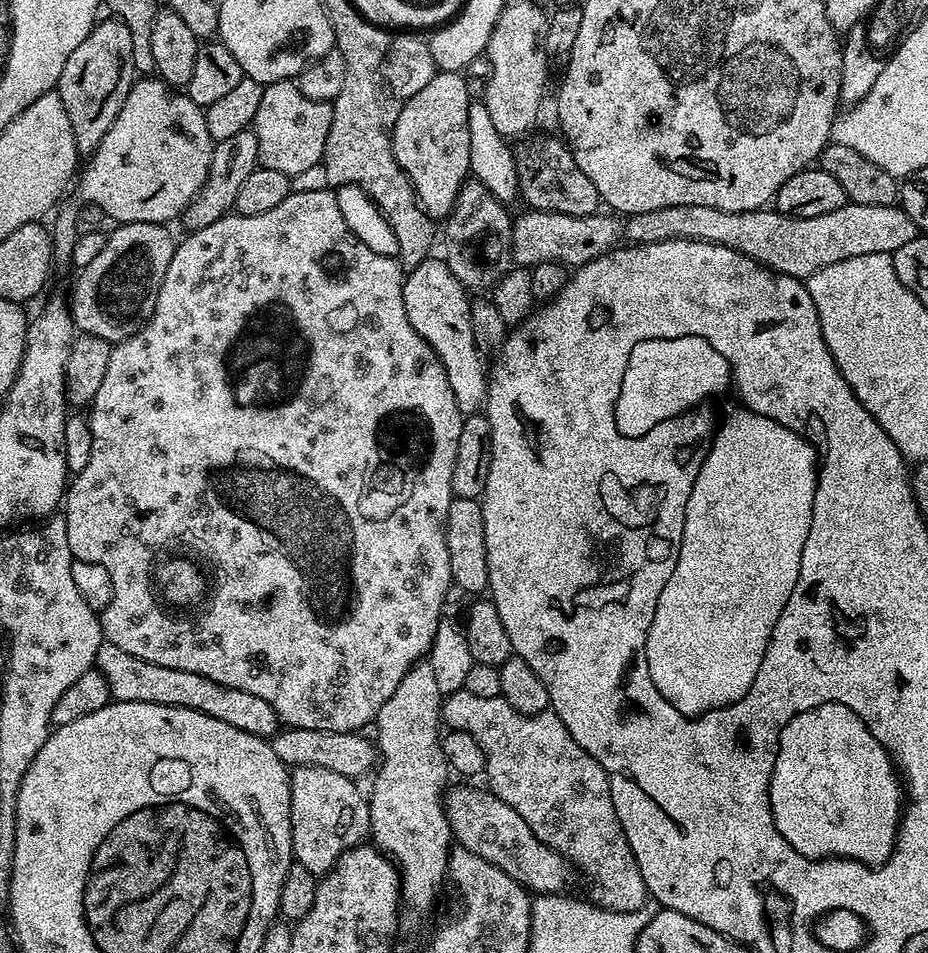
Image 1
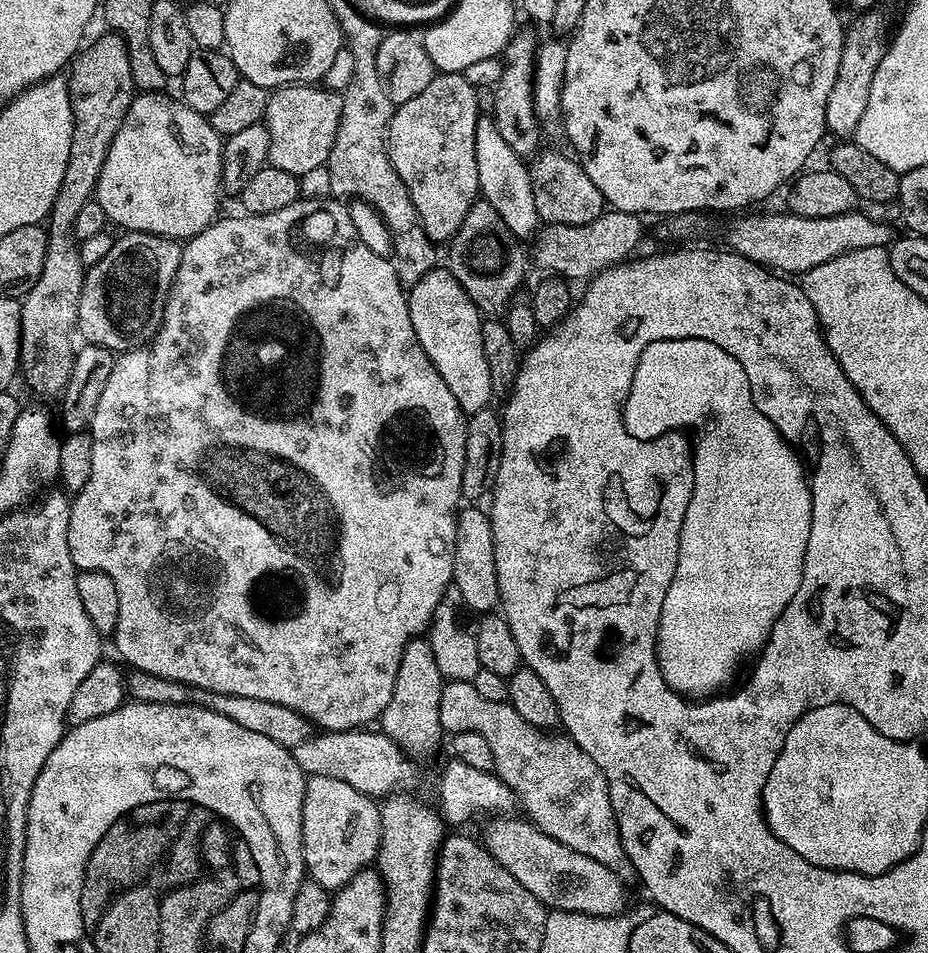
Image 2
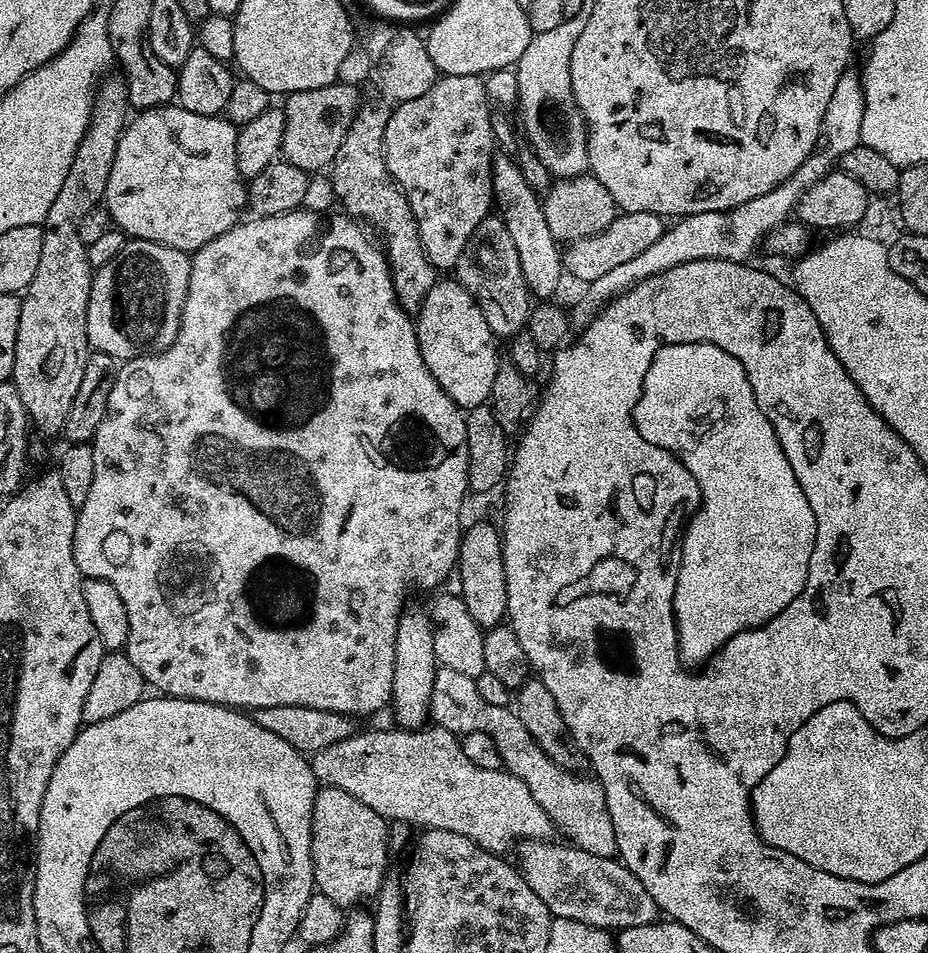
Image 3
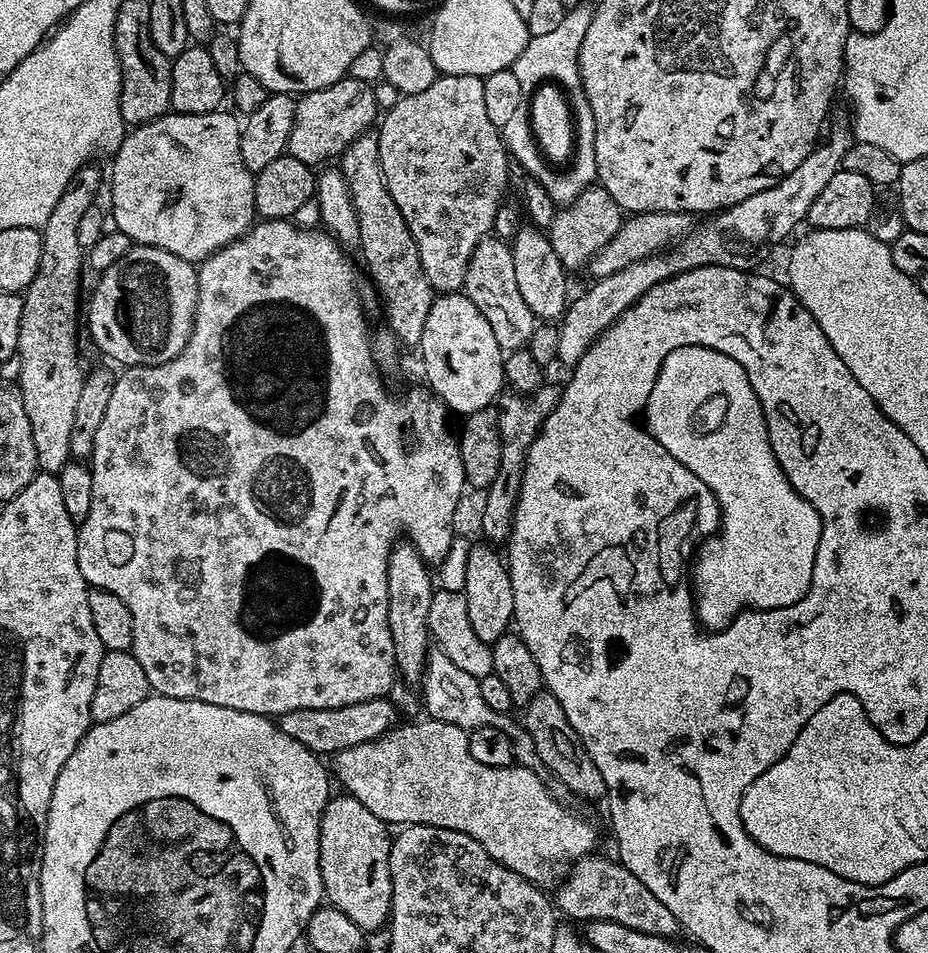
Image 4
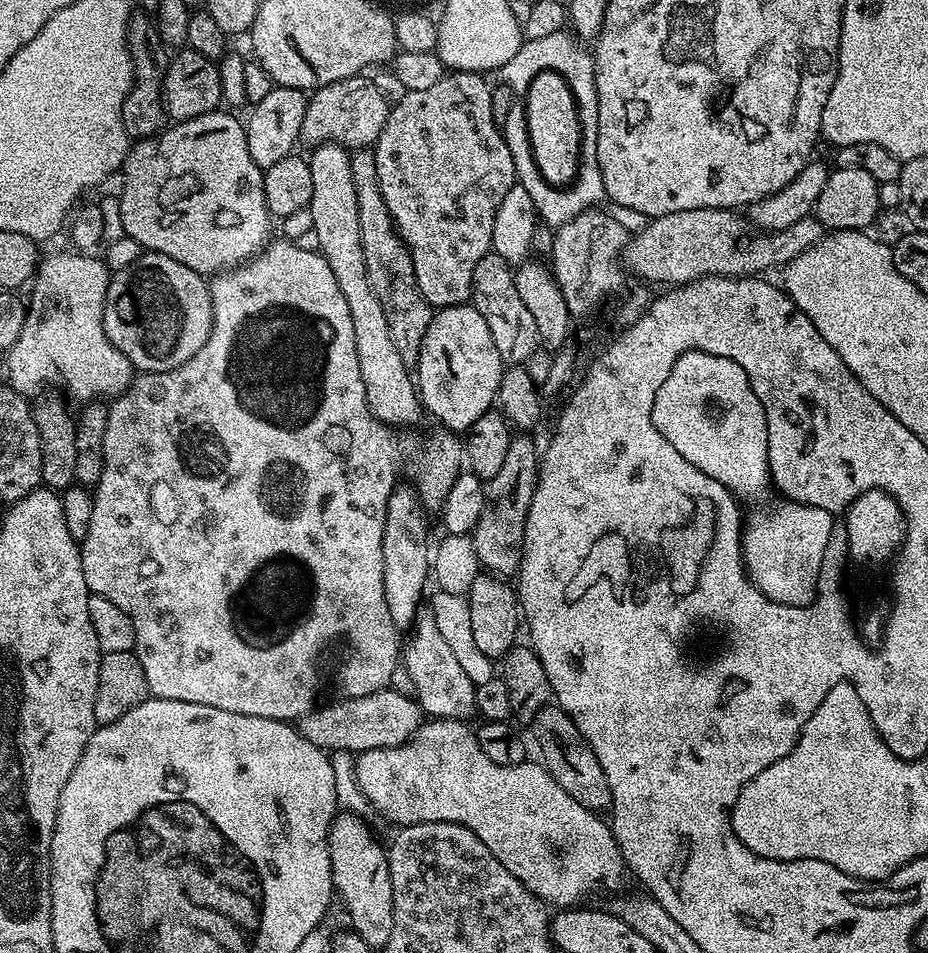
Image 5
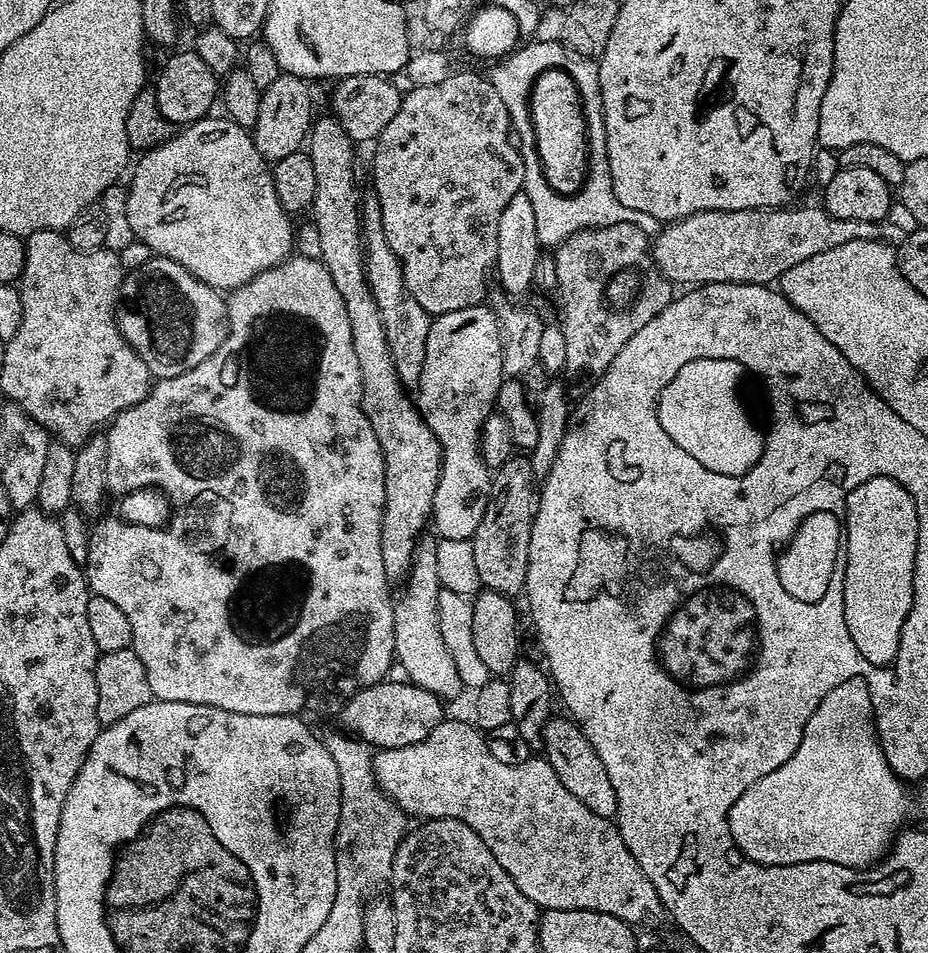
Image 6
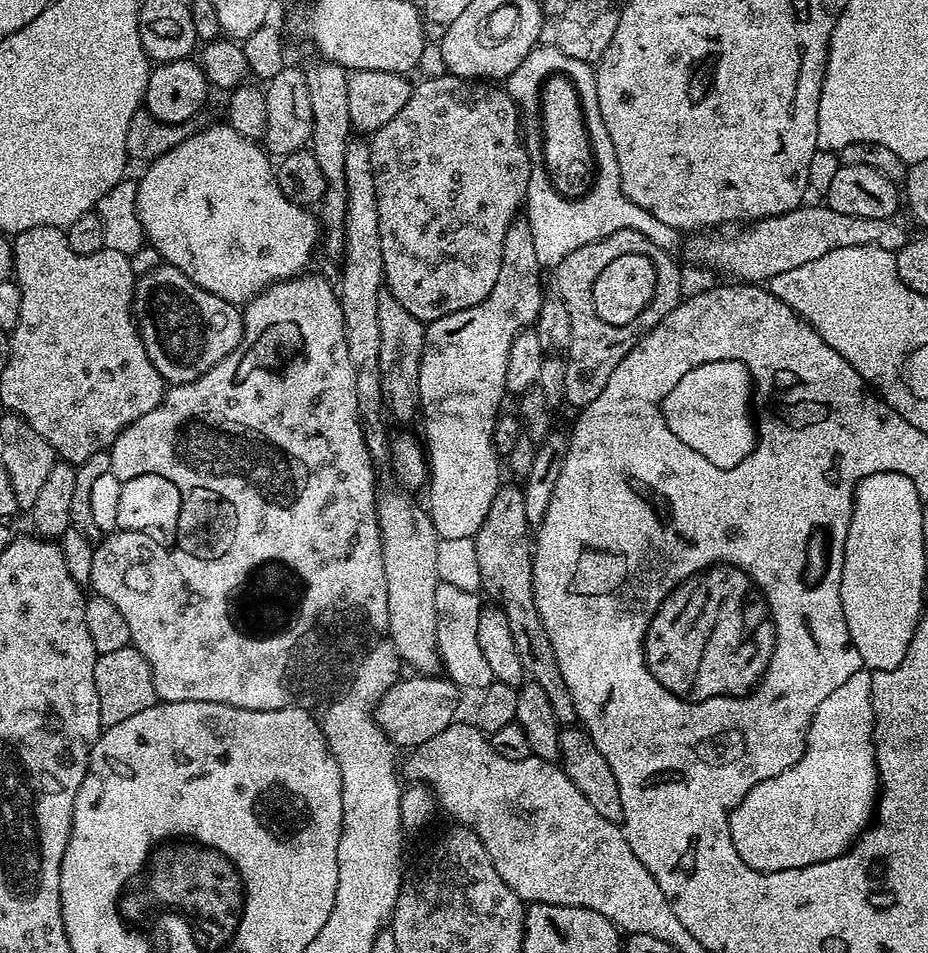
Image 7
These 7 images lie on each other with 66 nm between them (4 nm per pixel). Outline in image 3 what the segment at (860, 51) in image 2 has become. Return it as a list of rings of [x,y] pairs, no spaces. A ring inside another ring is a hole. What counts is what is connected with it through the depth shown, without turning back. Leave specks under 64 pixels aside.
[[[849,68],[838,78],[834,91],[830,94],[829,105],[823,114],[823,126],[821,133],[824,139],[826,152],[818,150],[803,160],[798,170],[786,181],[759,195],[732,208],[728,212],[703,211],[702,214],[683,216],[677,219],[671,226],[665,227],[662,238],[652,243],[647,250],[642,250],[634,258],[630,258],[616,269],[602,274],[602,278],[594,278],[587,281],[584,293],[576,300],[576,305],[571,305],[570,320],[577,329],[583,330],[595,316],[600,315],[601,308],[609,300],[628,291],[638,282],[650,278],[654,274],[662,274],[674,266],[682,266],[682,262],[694,262],[695,260],[729,260],[743,264],[751,261],[756,247],[761,247],[762,241],[772,233],[780,224],[787,223],[795,211],[796,204],[802,194],[814,184],[820,181],[833,169],[834,161],[842,154],[861,144],[862,121],[865,113],[865,92],[863,79],[855,69]]]

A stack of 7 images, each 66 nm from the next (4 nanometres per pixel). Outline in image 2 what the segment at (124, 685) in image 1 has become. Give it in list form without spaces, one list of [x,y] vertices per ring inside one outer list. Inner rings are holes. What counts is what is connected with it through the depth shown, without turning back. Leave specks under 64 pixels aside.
[[[138,671],[127,677],[126,688],[131,699],[142,704],[197,704],[200,708],[209,708],[214,710],[214,714],[222,714],[222,718],[230,718],[230,722],[238,722],[238,726],[243,726],[245,730],[271,738],[273,742],[278,742],[278,746],[289,750],[296,748],[298,742],[306,742],[306,738],[314,732],[311,720],[288,706],[266,702],[266,698],[250,698],[237,692],[208,692],[205,688],[192,688],[182,682],[170,682],[170,678],[158,678],[154,674]]]

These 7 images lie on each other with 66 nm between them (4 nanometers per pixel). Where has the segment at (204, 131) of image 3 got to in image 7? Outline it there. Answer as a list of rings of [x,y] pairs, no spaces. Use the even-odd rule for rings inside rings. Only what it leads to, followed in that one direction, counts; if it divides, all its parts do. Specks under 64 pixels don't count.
[[[220,122],[220,124],[214,125],[213,128],[206,129],[205,132],[193,131],[181,144],[174,146],[174,150],[162,154],[145,168],[148,169],[145,170],[144,177],[139,178],[136,185],[136,212],[147,243],[152,244],[154,250],[158,250],[163,263],[171,264],[179,272],[186,273],[202,290],[222,298],[227,304],[243,306],[271,284],[276,284],[279,280],[289,280],[291,276],[301,275],[307,269],[304,267],[311,262],[316,248],[318,252],[318,245],[322,240],[322,225],[319,219],[313,213],[312,216],[308,213],[311,211],[305,210],[299,204],[290,202],[290,198],[286,198],[282,194],[282,190],[278,186],[276,169],[267,151],[257,141],[242,138],[242,134],[235,132],[227,122]]]

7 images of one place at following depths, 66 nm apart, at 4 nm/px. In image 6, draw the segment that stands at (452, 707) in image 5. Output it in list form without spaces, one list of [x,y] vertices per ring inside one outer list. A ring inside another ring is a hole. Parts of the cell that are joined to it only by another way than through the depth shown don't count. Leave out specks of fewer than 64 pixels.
[[[427,538],[417,543],[412,565],[408,567],[408,574],[402,581],[404,589],[400,597],[395,597],[392,605],[395,663],[411,683],[430,690],[430,694],[435,696],[449,698],[462,692],[462,685],[458,670],[454,667],[454,658],[450,658],[450,650],[446,650],[446,642],[442,642],[442,630],[438,630],[438,594],[441,584],[437,571],[436,545],[435,539]]]

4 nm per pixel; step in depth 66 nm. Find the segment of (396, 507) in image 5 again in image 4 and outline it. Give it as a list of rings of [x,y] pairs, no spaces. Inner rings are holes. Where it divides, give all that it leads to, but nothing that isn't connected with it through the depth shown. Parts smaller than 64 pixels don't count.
[[[411,542],[393,543],[388,559],[388,621],[390,634],[394,638],[394,658],[399,679],[408,684],[419,685],[424,679],[424,667],[430,651],[428,619],[430,618],[430,598],[434,591],[434,576],[429,565],[418,554]]]

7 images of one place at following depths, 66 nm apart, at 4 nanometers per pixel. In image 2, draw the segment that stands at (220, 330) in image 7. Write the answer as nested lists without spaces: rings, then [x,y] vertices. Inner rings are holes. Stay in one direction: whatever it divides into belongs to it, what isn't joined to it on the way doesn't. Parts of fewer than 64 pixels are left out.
[[[124,232],[113,239],[109,252],[93,268],[84,273],[84,285],[82,286],[82,298],[78,300],[78,322],[76,323],[79,335],[87,343],[97,344],[103,348],[109,348],[114,354],[129,352],[132,348],[140,348],[143,344],[149,344],[155,338],[156,333],[164,325],[164,307],[168,301],[168,291],[172,288],[174,274],[178,274],[178,262],[180,261],[181,245],[168,236],[155,236],[154,234],[142,234],[141,232]]]

